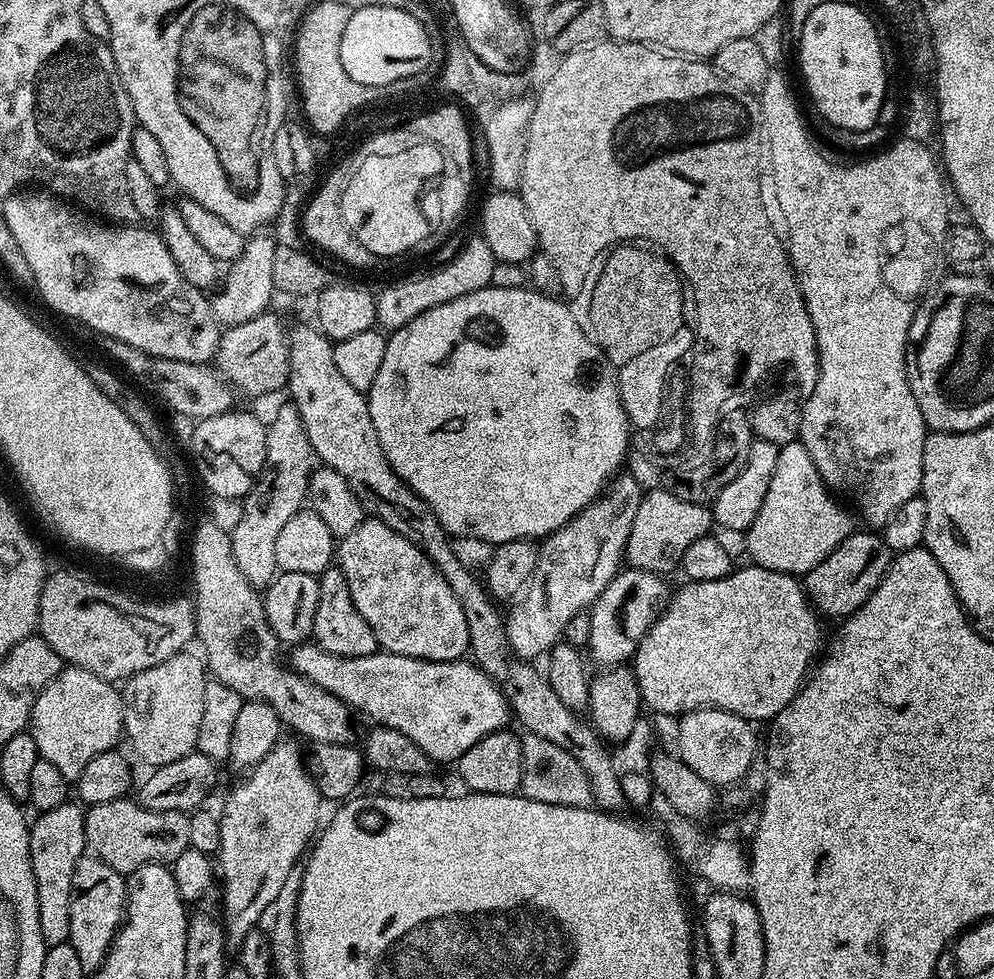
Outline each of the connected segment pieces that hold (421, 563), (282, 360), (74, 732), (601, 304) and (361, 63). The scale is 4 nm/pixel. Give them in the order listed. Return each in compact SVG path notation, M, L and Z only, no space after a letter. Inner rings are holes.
M365 518L358 527L350 530L350 534L343 536L334 556L340 571L344 573L358 614L366 618L370 630L374 630L377 645L383 651L438 662L461 659L469 651L470 630L462 602L454 590L450 590L446 578L442 578L433 560L418 546L414 546L414 542L390 530L390 526L381 520Z
M263 312L258 318L250 318L250 322L242 322L233 328L225 327L221 331L214 367L237 393L268 396L287 385L289 333L286 328L284 332L284 324L274 312Z
M61 667L60 673L38 694L30 731L40 751L39 759L51 762L58 774L76 781L98 754L113 751L124 736L124 698L113 681L98 678L90 670Z
M625 242L607 253L603 261L604 269L601 270L600 277L592 288L592 297L588 300L588 320L592 323L591 335L604 352L609 364L613 366L621 366L630 358L641 354L642 350L673 337L674 332L686 320L685 289L680 287L681 289L676 288L672 292L671 286L668 285L672 279L677 279L675 267L663 255L647 247L639 247L642 248L640 250L636 248L635 243ZM644 299L656 301L653 304L636 304Z
M368 4L365 8L357 7L350 22L346 22L340 57L346 74L350 74L354 82L382 87L423 71L431 60L430 40L418 20L399 6L387 8L384 4Z

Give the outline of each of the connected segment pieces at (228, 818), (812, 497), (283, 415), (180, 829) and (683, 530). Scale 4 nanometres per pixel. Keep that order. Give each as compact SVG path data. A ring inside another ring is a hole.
M281 738L266 754L266 758L262 758L262 762L247 769L246 774L241 775L244 777L229 790L228 797L224 800L224 809L220 812L218 872L222 877L222 890L224 886L222 923L229 945L239 946L247 934L260 924L259 920L269 915L274 898L278 898L282 885L286 883L286 877L290 875L290 870L298 867L299 860L296 859L300 855L300 859L305 855L310 841L318 832L316 819L320 816L322 797L316 781L308 771L305 753L303 751L300 753L299 746L295 744L297 741L292 740Z
M799 442L781 444L774 478L770 478L758 518L746 533L749 561L757 568L804 577L854 531L852 516L843 506L822 482L806 446Z
M284 402L273 414L272 424L270 420L267 429L266 462L256 477L256 484L251 492L239 505L240 517L237 518L236 525L230 528L234 562L238 562L242 578L246 578L246 582L250 582L257 590L267 588L278 575L274 545L282 526L286 526L286 522L290 522L290 518L294 518L294 514L305 507L308 483L314 471L314 453L310 438L293 404Z
M135 799L111 800L91 805L84 813L84 838L91 855L121 874L131 874L147 864L171 865L193 843L189 813L146 810Z
M657 486L653 492L645 491L628 539L627 567L657 574L677 571L690 542L694 542L699 536L709 535L711 528L708 527L713 527L713 524L712 513L703 504L682 502L682 498L670 494L663 486Z

